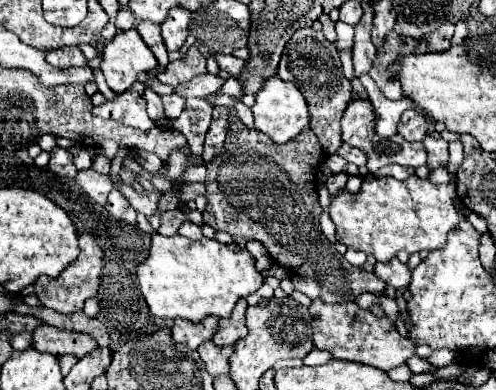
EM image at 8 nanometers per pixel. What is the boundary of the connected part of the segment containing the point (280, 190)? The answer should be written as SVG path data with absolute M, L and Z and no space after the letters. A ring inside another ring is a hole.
M306 127L302 135L296 135L294 139L290 139L290 143L284 143L284 145L276 145L272 139L268 139L268 135L266 135L266 143L246 143L244 139L228 137L228 143L224 143L224 149L220 155L226 155L226 159L212 159L206 165L208 169L208 177L206 177L208 207L204 211L204 221L210 227L214 227L216 231L230 233L236 245L242 249L246 247L250 239L260 241L278 265L288 267L296 275L316 279L322 289L320 299L326 303L356 301L360 293L384 291L382 279L378 279L374 273L364 271L362 267L352 267L344 259L344 255L336 251L334 243L330 243L320 231L322 207L316 195L316 171L322 165L326 153L322 151L322 145L318 143L318 137L314 135L310 127Z

